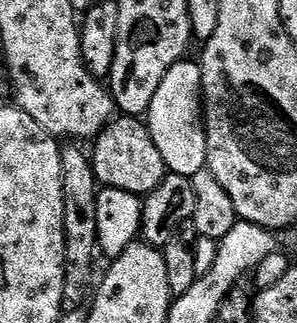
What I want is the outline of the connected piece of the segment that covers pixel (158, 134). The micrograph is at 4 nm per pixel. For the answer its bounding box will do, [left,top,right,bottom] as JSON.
[147,60,207,179]

